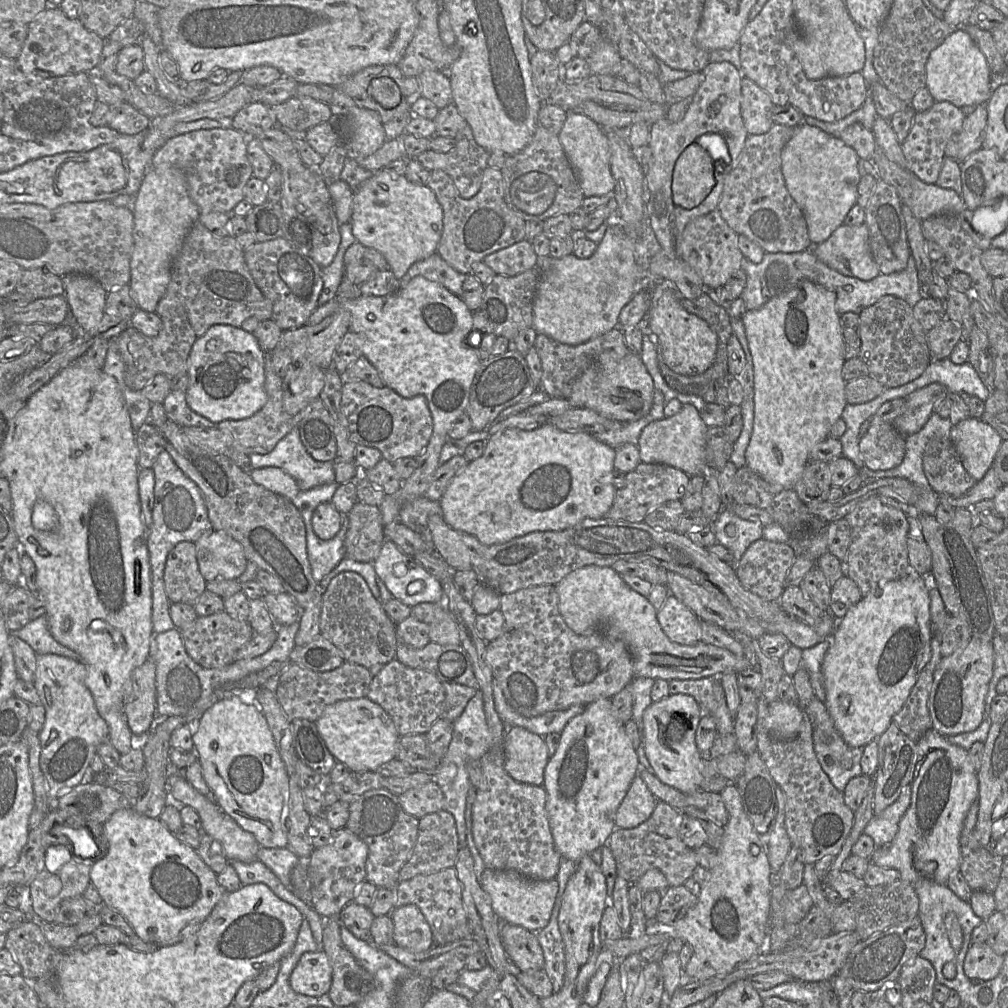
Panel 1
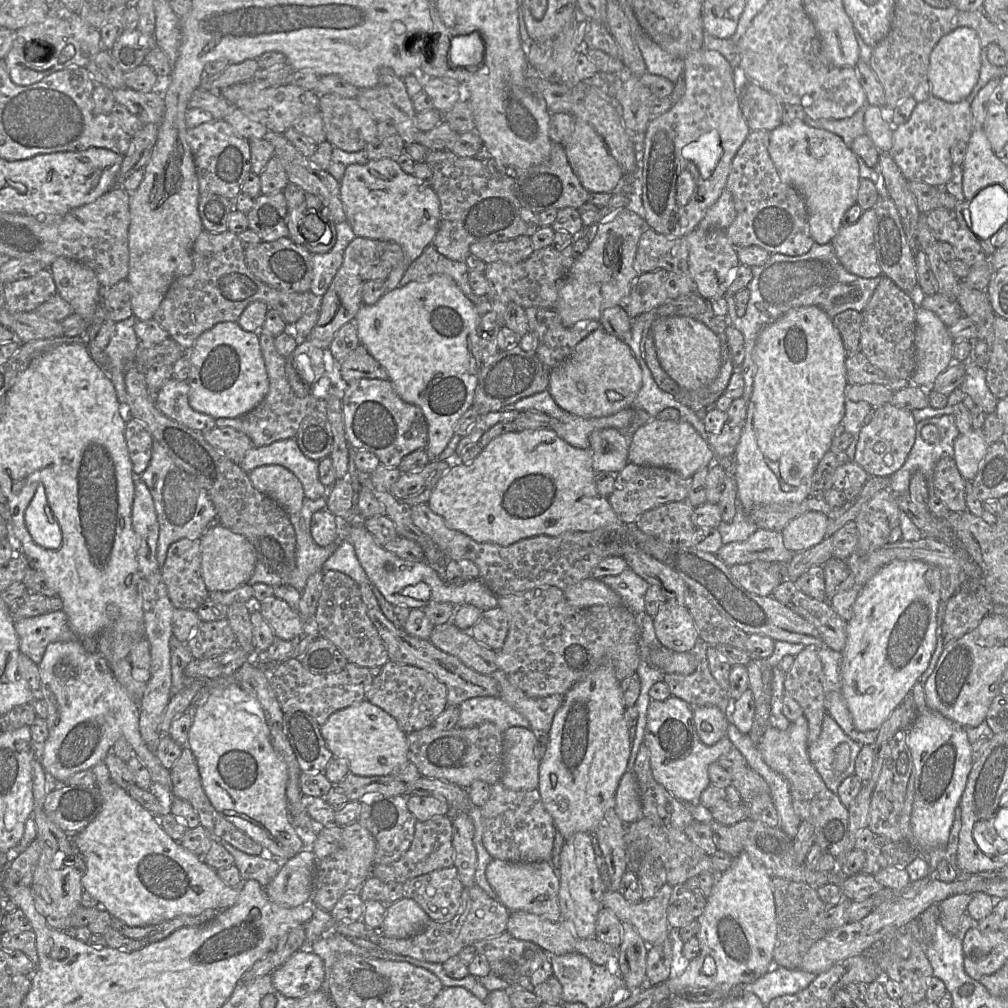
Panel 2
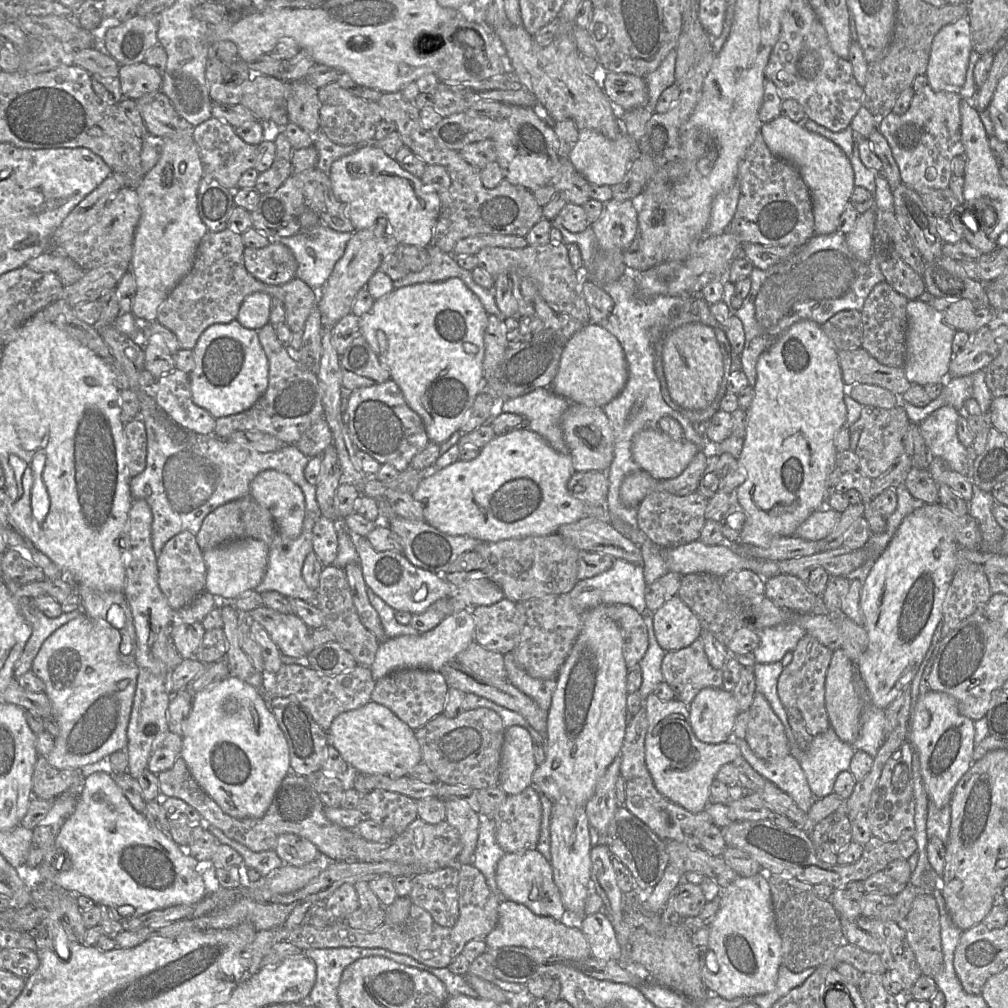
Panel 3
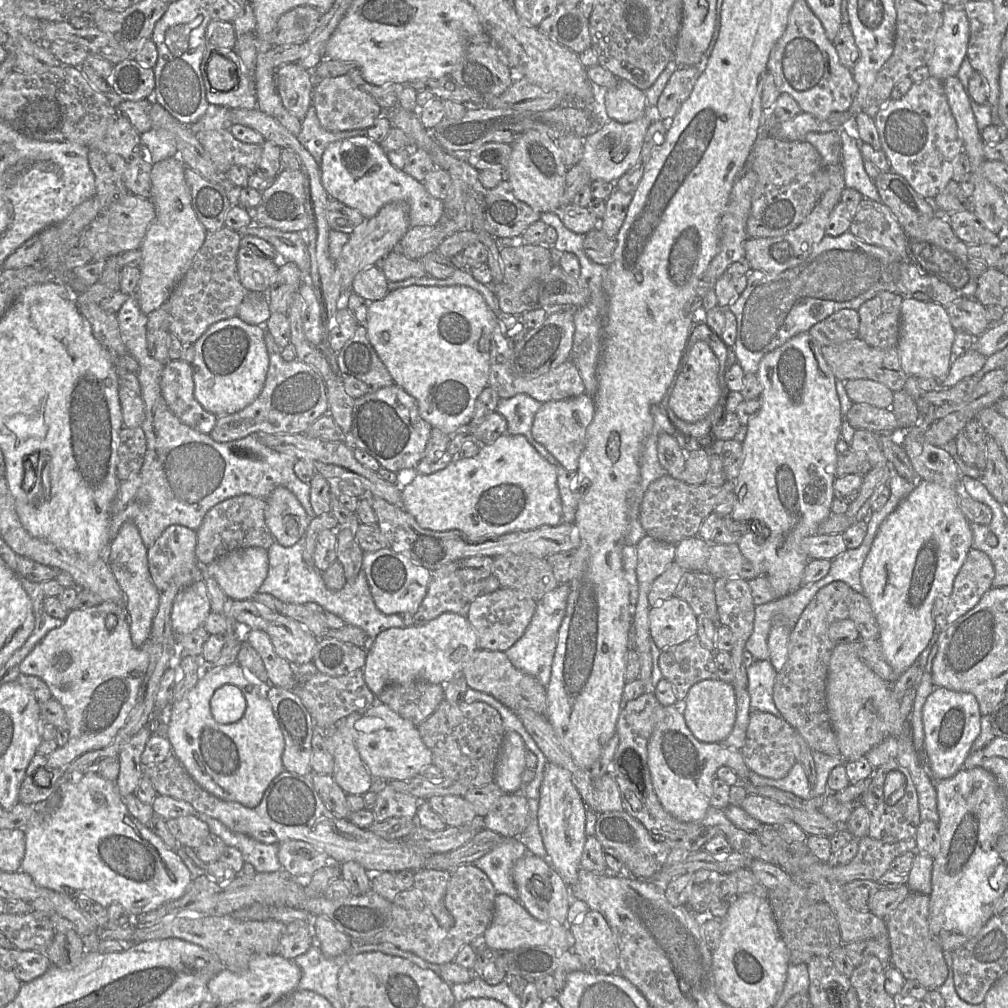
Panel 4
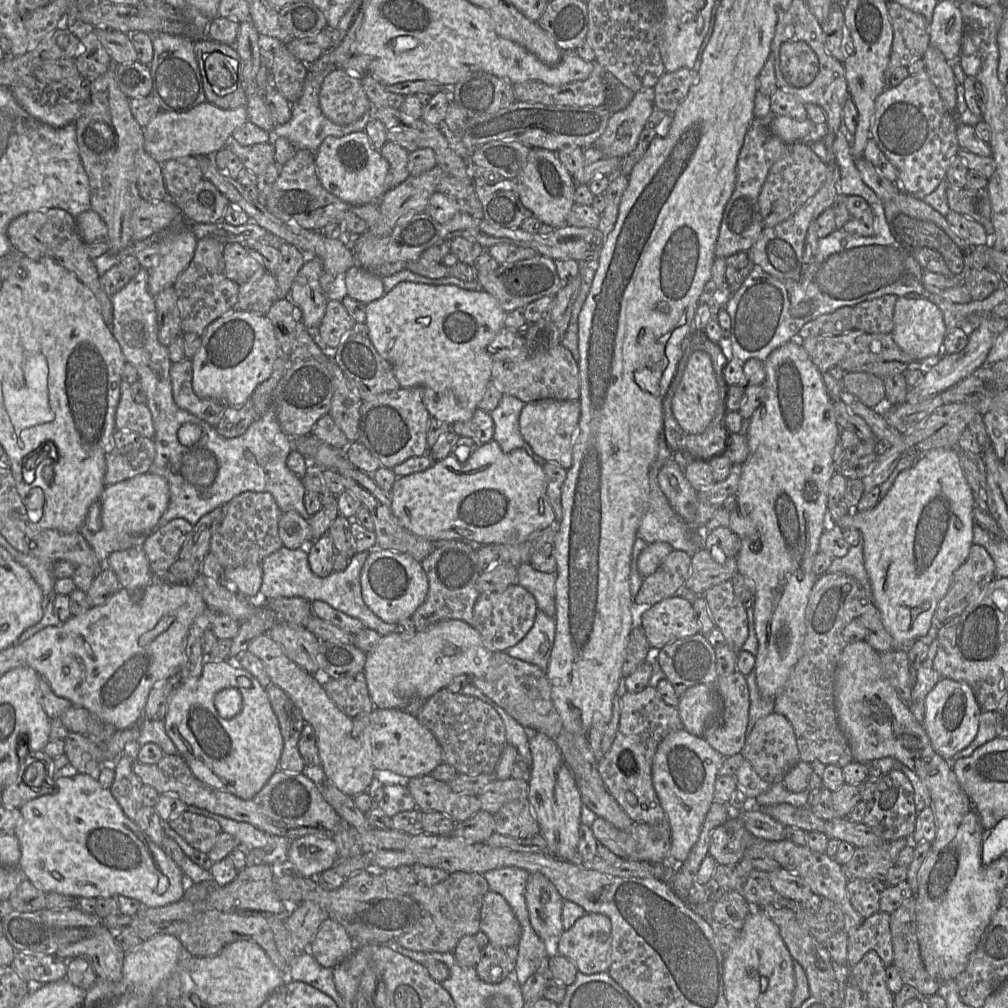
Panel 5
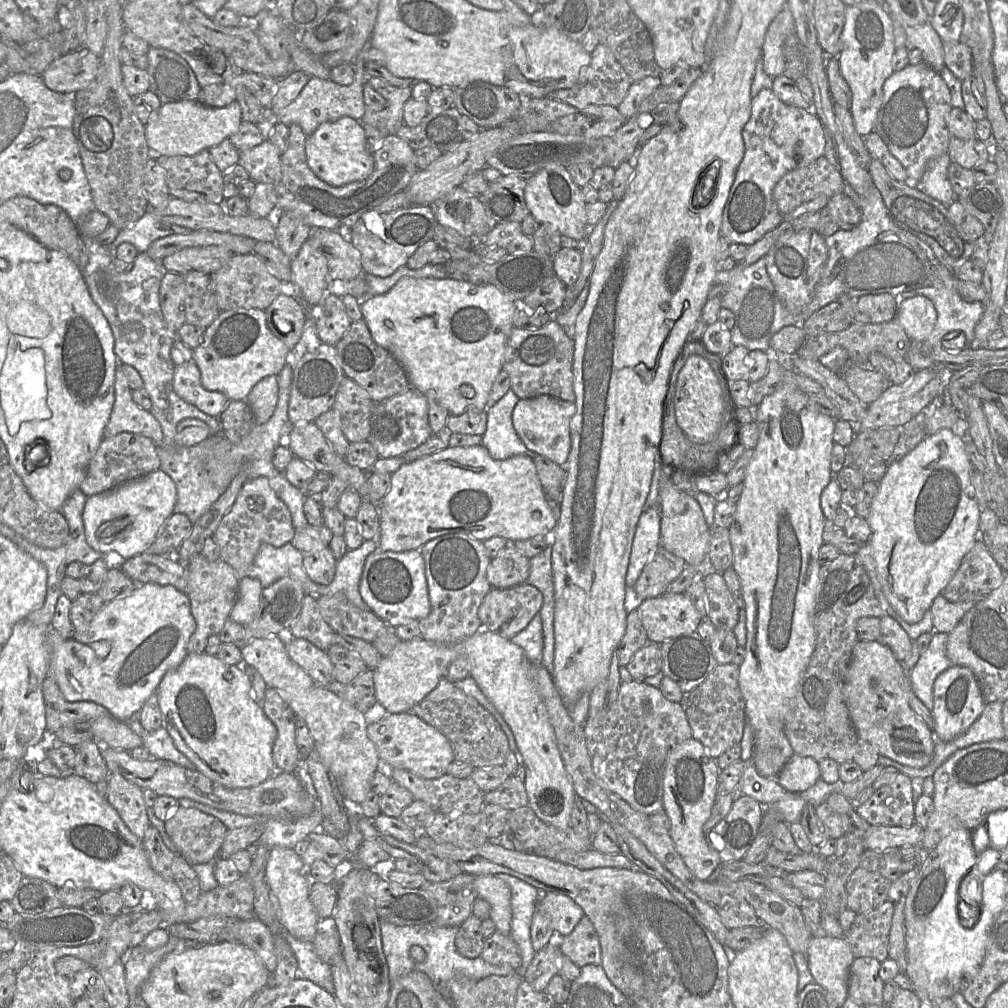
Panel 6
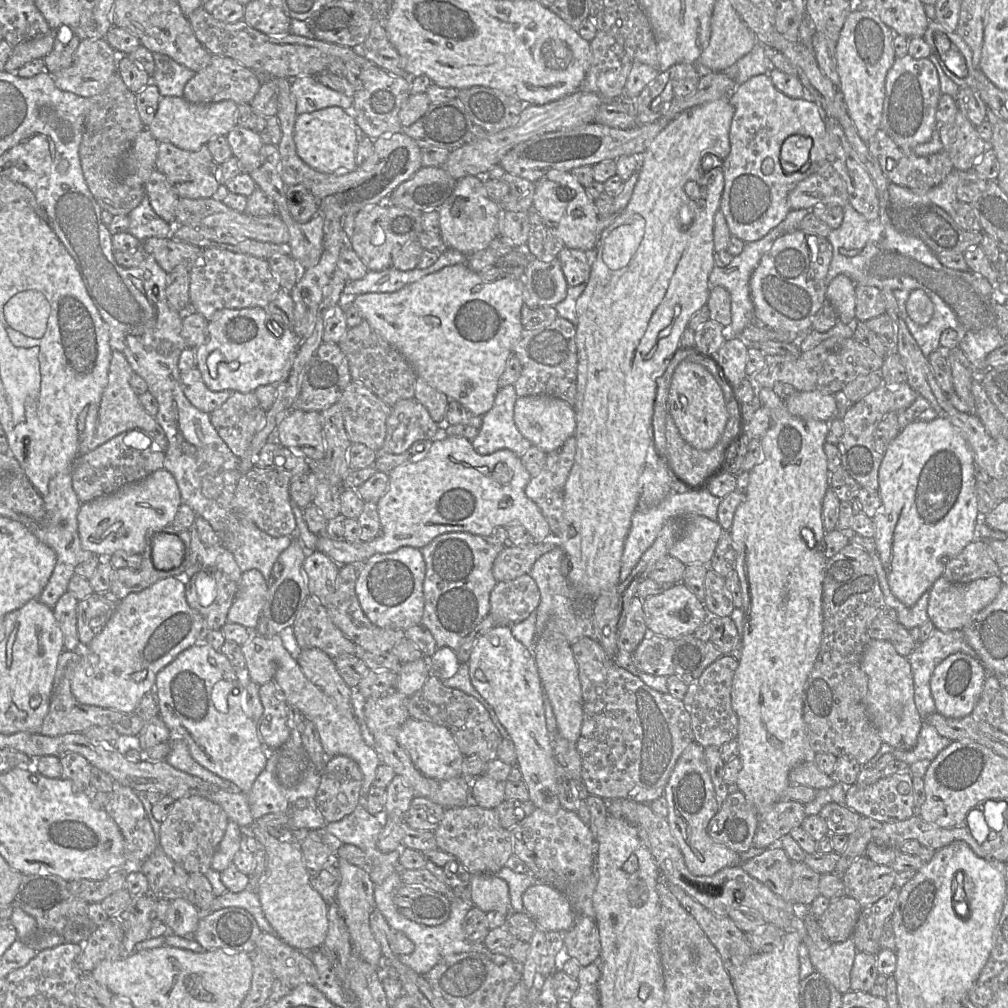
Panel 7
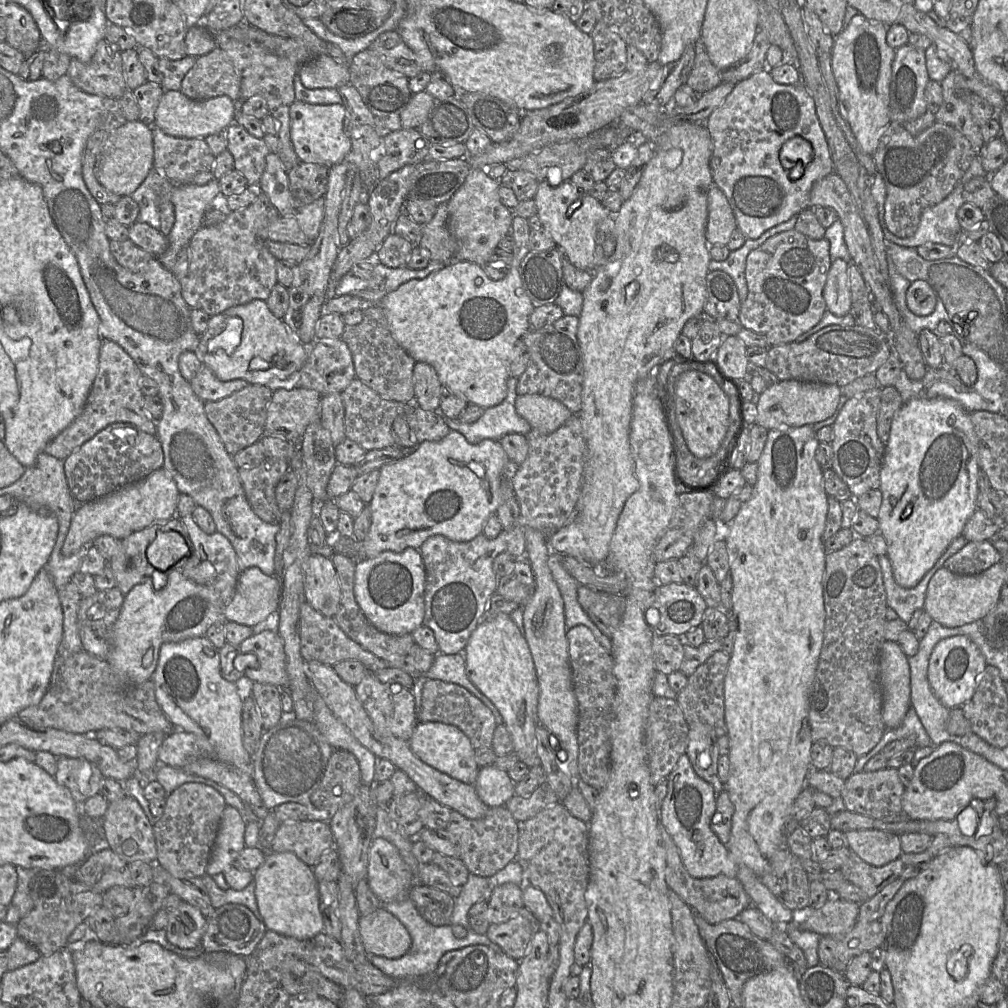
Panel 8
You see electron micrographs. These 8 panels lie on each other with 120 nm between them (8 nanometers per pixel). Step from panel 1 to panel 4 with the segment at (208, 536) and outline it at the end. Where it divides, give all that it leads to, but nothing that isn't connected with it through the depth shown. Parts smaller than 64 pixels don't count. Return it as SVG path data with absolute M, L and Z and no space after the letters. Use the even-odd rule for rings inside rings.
M262 547L234 550L203 567L233 600L251 600L266 579L268 568L268 550Z

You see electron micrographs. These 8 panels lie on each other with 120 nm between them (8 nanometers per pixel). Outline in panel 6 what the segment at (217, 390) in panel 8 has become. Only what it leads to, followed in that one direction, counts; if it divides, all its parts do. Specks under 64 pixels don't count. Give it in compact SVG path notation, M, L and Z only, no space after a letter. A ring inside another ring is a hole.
M194 361L176 365L173 390L184 401L205 414L218 418L229 399L219 391L206 390L201 384L200 370Z

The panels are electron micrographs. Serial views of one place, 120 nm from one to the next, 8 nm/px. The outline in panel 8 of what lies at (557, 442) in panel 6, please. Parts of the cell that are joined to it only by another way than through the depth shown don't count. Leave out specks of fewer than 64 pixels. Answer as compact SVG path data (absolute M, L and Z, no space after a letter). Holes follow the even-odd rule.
M537 394L518 395L515 410L532 430L543 435L553 433L572 416L572 412L561 402Z

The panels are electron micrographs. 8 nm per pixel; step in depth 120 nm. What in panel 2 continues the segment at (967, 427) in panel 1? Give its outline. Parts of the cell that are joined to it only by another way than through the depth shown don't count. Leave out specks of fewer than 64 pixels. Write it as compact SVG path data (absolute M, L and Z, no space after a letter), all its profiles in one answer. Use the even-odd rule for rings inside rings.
M972 429L966 434L959 434L954 441L954 459L957 468L966 481L972 481L988 445L981 429Z

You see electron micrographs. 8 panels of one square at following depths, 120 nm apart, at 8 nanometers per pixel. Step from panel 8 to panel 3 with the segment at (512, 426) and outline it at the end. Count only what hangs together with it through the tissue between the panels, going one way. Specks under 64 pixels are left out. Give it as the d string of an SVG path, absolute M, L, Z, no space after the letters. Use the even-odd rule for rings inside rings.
M540 387L522 396L498 401L497 410L522 416L526 420L526 428L539 434L556 452L569 454L563 437L561 419L571 404L575 403L554 394L549 387Z

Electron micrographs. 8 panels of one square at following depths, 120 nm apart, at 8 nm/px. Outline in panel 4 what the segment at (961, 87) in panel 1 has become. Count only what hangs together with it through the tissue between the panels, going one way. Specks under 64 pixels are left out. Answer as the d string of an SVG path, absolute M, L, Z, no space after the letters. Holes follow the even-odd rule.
M945 6L943 23L935 36L934 52L927 64L929 74L940 81L957 76L967 56L969 22L963 7Z

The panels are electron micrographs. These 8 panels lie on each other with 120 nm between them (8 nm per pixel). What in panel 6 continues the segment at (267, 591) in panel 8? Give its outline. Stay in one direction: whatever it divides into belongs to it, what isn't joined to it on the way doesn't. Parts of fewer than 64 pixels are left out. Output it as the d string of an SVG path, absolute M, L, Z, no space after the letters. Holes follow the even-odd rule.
M250 576L241 578L238 586L238 596L229 619L243 626L251 623L260 606L263 589L258 579Z

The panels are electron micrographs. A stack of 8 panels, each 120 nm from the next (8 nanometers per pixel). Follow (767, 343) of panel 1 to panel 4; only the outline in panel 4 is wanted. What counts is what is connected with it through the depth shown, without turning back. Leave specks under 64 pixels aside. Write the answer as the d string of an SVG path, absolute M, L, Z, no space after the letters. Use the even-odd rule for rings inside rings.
M801 332L788 339L783 345L767 353L759 363L757 378L762 385L759 397L761 406L759 411L749 420L747 434L742 443L743 463L738 477L735 480L735 503L731 517L740 523L746 523L749 529L737 542L742 555L752 564L757 575L765 576L779 597L798 590L802 585L802 575L809 562L808 556L801 549L801 540L805 537L816 535L819 524L825 520L831 512L831 502L834 498L833 483L836 479L837 452L836 443L840 439L843 416L836 391L836 377L821 354L821 345L812 338L808 332Z

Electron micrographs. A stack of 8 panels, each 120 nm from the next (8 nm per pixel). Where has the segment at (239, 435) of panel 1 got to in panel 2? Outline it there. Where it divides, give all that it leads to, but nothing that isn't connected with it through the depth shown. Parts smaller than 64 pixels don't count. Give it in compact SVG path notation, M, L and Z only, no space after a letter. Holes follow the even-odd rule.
M259 333L259 338L269 378L267 395L253 410L242 416L215 419L217 427L232 427L245 433L255 448L296 437L303 419L316 408L321 407L321 402L312 393L305 397L298 397L293 392L286 375L286 358L276 350L275 338L265 333Z

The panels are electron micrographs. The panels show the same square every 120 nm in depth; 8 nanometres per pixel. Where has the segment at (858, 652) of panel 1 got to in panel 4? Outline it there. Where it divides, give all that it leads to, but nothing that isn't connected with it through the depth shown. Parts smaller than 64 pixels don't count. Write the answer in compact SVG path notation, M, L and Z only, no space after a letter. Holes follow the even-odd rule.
M921 480L914 487L911 493L906 498L901 500L895 510L890 513L880 524L872 542L870 551L861 568L861 583L864 591L863 594L870 602L879 627L878 642L883 650L886 662L898 676L902 675L918 659L919 655L927 647L934 633L935 617L939 613L939 608L942 607L942 600L944 601L950 596L953 589L953 581L963 565L969 550L972 548L973 534L970 527L970 522L967 520L958 506L959 490L960 489L958 487L948 487L935 482Z

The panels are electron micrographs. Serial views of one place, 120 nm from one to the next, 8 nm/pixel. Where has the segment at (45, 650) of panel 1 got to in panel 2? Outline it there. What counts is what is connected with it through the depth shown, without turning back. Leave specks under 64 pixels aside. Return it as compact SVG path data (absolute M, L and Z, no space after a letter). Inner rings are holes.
M63 610L20 618L14 622L20 652L39 665L47 646L55 642L80 640L70 629Z

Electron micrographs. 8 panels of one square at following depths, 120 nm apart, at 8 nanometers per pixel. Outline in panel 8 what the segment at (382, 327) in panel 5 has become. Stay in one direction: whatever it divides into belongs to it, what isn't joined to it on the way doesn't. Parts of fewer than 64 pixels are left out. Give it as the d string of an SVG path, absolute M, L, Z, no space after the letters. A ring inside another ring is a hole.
M513 216L511 235L514 239L513 260L508 274L501 280L492 280L484 266L466 260L455 260L444 268L430 273L424 279L412 279L388 293L379 303L343 295L328 299L323 304L323 313L343 315L352 310L365 310L379 305L385 311L389 328L396 342L416 361L431 365L442 386L460 397L467 404L475 404L483 409L494 407L504 401L507 395L507 381L513 351L518 339L531 329L529 317L534 305L523 288L520 278L520 264L529 250L530 227L528 220Z

